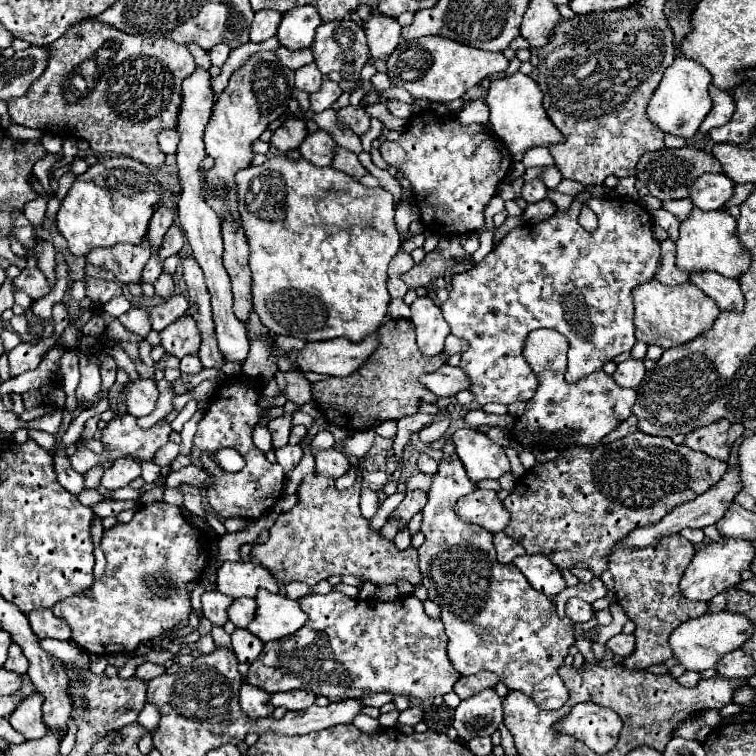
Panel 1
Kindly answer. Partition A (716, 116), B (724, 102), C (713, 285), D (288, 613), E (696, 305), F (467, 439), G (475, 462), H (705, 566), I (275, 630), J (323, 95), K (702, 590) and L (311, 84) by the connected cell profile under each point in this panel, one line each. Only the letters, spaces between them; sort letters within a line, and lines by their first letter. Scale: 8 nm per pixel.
A B
C
D I
E
F G
H K
J
L

